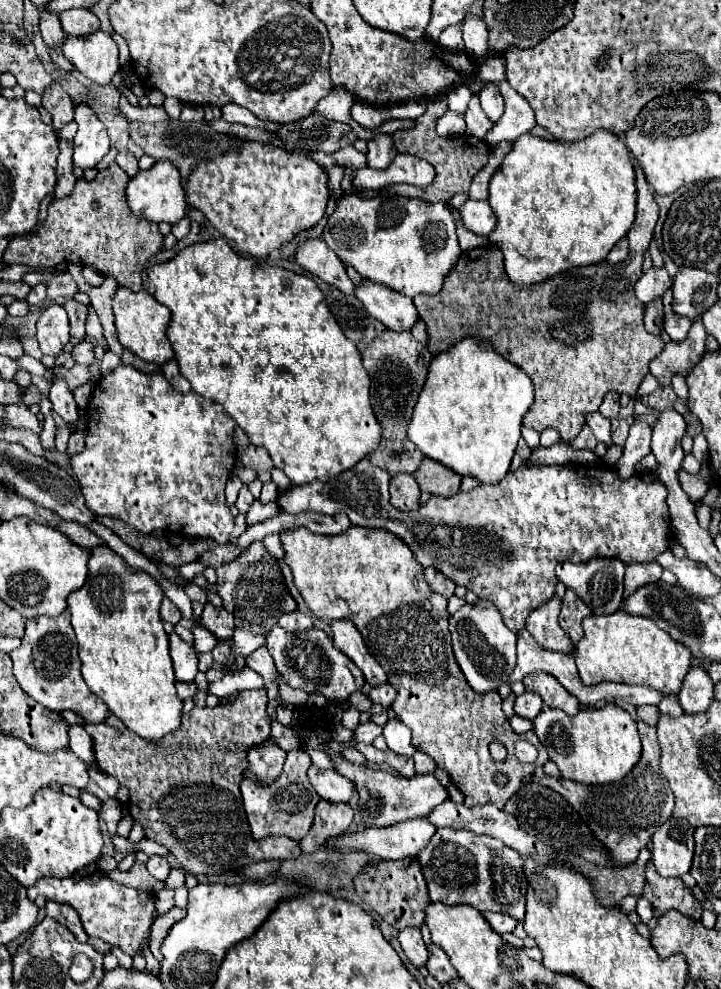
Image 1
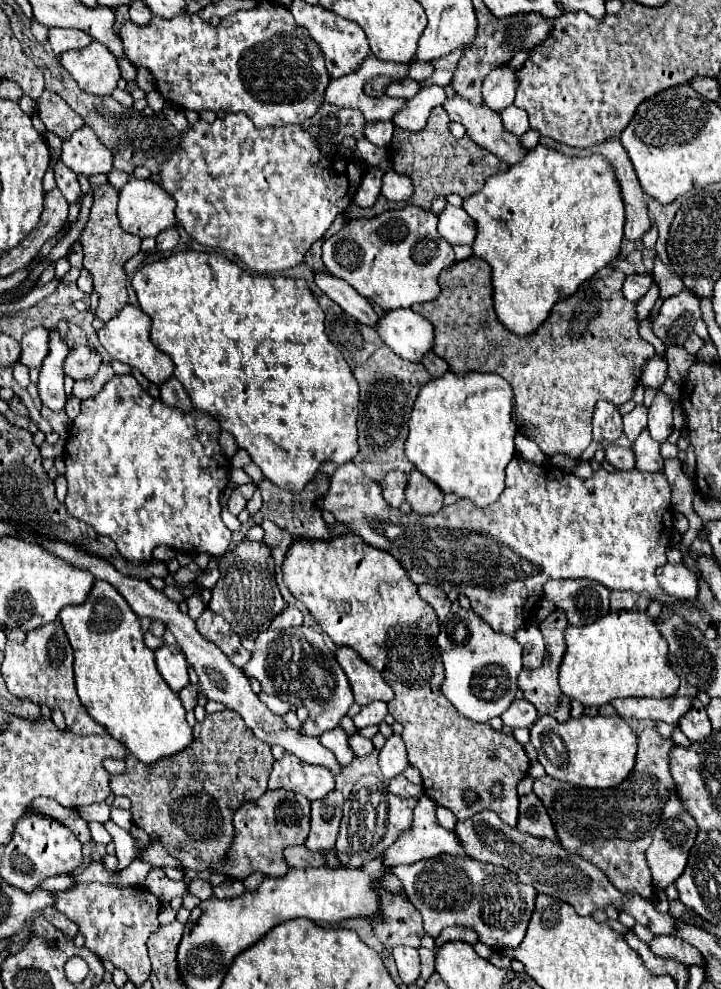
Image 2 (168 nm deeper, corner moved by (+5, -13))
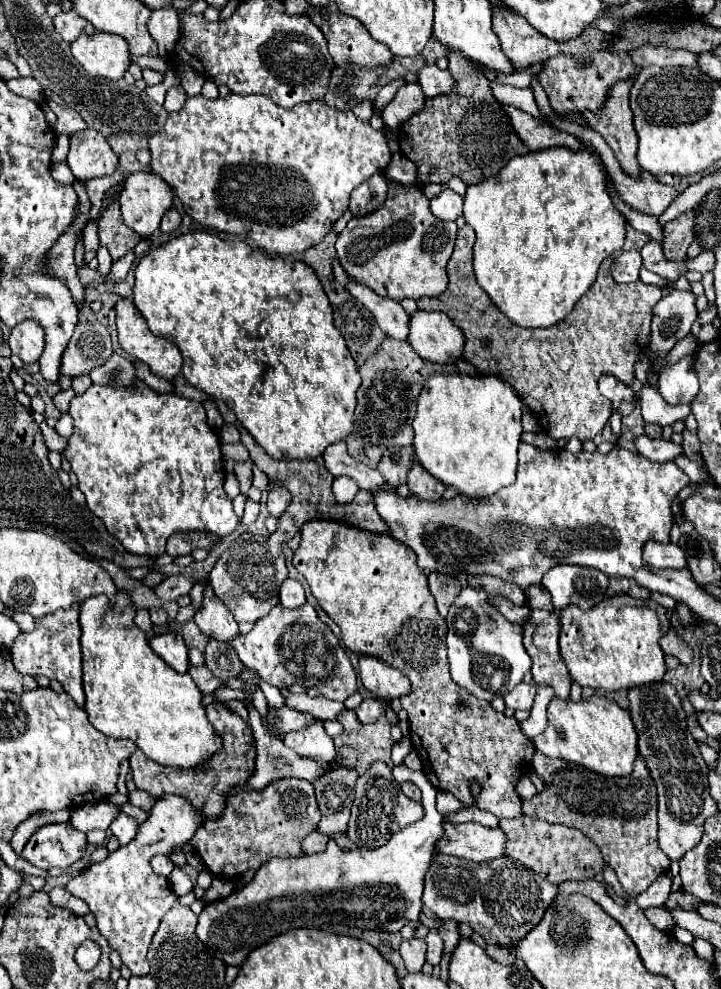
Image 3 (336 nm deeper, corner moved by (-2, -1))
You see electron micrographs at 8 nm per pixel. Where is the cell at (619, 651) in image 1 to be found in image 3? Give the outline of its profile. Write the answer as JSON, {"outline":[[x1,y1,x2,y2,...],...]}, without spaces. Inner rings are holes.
{"outline":[[607,597,589,611,581,611,577,605,569,605,561,611,561,657,571,673,571,679,581,687,603,689,603,691,629,691,649,683,663,681,667,667,659,639,669,631,671,619,665,607,647,603,635,597]]}

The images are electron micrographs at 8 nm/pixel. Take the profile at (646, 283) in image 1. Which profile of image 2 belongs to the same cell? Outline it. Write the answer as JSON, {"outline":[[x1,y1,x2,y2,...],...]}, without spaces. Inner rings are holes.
{"outline":[[638,273,626,275,622,285,622,295,628,301,638,301,648,291,648,285,652,285,652,275,638,275]]}

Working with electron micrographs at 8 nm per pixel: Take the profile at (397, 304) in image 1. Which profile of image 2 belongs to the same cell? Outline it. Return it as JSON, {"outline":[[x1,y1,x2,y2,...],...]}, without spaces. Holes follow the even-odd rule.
{"outline":[[412,309,388,311,380,317,380,339,402,359,418,363,434,347,434,325]]}

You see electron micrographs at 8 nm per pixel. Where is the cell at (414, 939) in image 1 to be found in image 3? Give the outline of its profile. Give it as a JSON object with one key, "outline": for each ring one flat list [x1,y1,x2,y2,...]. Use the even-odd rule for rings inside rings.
{"outline":[[403,939,399,953,405,961,405,967,409,973,419,973,425,965,425,941,423,939]]}

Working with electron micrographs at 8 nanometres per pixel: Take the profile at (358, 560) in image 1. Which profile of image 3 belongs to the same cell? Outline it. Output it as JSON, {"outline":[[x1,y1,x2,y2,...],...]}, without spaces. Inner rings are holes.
{"outline":[[315,519,303,525,301,545,295,551,293,567,307,579,311,593,319,601,321,609,341,627,343,643,347,649,373,655,383,659,387,665,403,671,411,681,411,693,401,697,401,707,409,713,411,743,421,755,423,773,439,791,453,793,465,807,477,807,491,811,497,819,519,817,521,797,515,791,519,777,527,775,531,769,531,759,535,753,533,741,521,731,515,717,507,717,491,707,489,701,479,701,449,677,447,661,447,623,435,609,435,599,427,587,427,575,417,567,415,553,403,543,395,541,389,533,361,531,345,521],[477,779,483,791,477,797,469,793,469,781]]}

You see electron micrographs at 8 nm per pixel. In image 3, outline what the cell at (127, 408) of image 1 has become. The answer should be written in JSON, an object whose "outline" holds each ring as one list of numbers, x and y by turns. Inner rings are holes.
{"outline":[[139,381,139,385,129,385,127,389,115,389,111,385,91,385,83,395,77,395,71,401,69,415,73,417,73,435,69,437,69,443,67,443,65,451,63,451,63,455,67,457,67,461,71,463,73,473,79,479,79,489,83,491,83,495,87,499,87,507,97,517,101,517,101,521,105,523,105,527,109,529,109,533,113,533,123,543,123,547,129,553,159,557,159,555,165,553,165,541,167,541,167,537,171,537,177,531,209,531,209,533,219,535,219,537,227,537,227,535,233,533,233,529,237,527,239,519,233,513,231,499,223,491,225,469,223,469,221,443,219,443,217,433,209,427,207,417,205,417,205,409,203,409,203,405,199,401,183,399,183,397,177,397,175,393,157,393,151,387,147,387,143,381]]}

